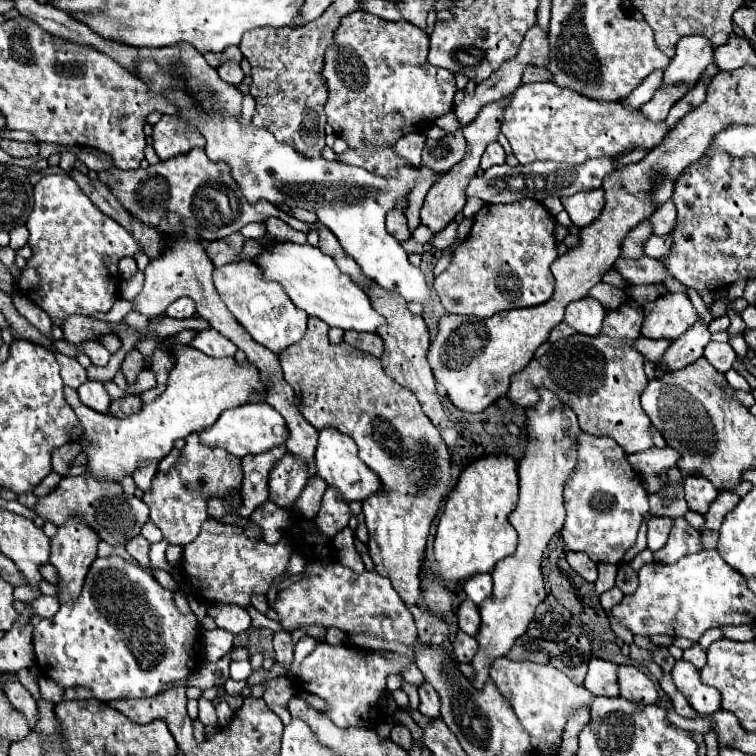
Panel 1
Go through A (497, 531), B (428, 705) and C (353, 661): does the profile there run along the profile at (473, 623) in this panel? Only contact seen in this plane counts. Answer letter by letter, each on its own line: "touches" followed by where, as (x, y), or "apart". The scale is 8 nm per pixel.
A: apart
B: apart
C: apart

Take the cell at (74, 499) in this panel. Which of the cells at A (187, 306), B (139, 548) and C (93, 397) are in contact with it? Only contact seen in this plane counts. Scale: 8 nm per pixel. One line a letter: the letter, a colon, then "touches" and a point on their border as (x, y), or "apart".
A: apart
B: touches (132, 538)
C: apart

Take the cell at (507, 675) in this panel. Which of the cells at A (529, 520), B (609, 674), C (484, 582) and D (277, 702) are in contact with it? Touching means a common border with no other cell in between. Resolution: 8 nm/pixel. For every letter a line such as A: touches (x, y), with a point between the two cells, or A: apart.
A: touches (491, 665)
B: touches (588, 690)
C: apart
D: apart

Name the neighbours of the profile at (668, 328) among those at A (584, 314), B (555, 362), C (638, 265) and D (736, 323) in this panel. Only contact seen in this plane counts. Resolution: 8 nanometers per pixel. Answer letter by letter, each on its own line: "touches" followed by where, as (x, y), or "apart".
A: apart
B: touches (642, 321)
C: touches (675, 292)
D: apart

